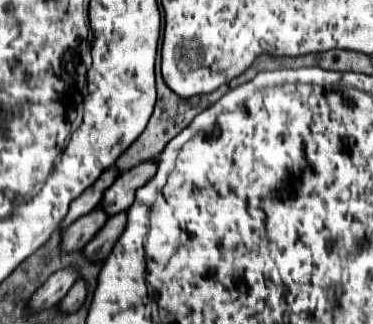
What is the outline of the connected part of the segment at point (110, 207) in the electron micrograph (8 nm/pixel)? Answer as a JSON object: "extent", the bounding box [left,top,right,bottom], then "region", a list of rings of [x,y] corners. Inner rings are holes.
{"extent":[98,160,156,216],"region":[[[148,160],[146,164],[140,164],[138,168],[132,168],[130,172],[124,172],[104,192],[104,198],[98,204],[98,208],[102,208],[108,216],[116,216],[120,212],[126,212],[132,206],[132,202],[134,202],[136,190],[140,186],[144,186],[146,180],[152,178],[154,172],[156,172],[154,160]]]}

